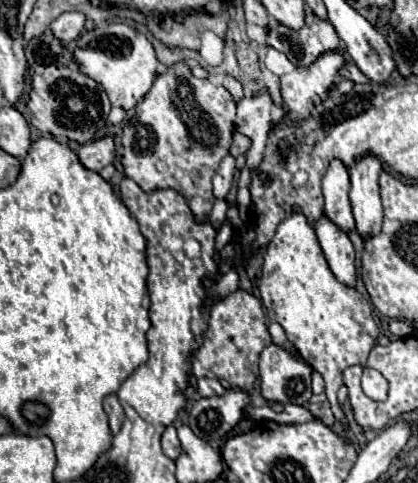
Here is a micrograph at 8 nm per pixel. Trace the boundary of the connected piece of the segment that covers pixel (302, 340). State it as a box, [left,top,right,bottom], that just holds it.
[259,212,379,428]

